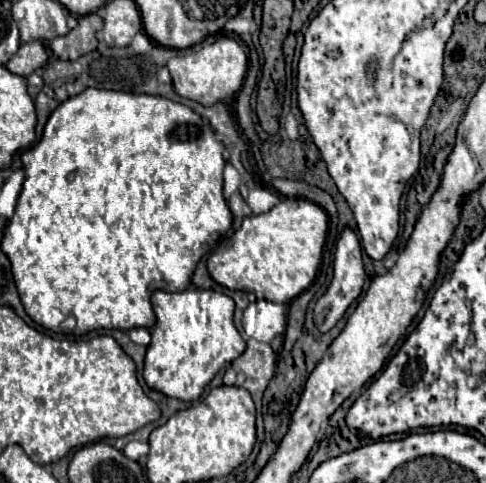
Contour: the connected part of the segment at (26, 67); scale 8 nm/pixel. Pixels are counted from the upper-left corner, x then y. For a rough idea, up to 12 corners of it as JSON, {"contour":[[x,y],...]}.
{"contour":[[38,41],[22,43],[6,63],[14,75],[28,77],[46,63]]}

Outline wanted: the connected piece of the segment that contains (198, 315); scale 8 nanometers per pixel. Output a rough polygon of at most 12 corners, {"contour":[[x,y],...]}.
{"contour":[[156,291],[144,381],[196,401],[244,353],[234,301]]}

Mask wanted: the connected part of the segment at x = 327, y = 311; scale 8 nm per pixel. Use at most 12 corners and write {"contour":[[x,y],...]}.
{"contour":[[340,233],[314,325],[330,331],[364,287],[358,235]]}

